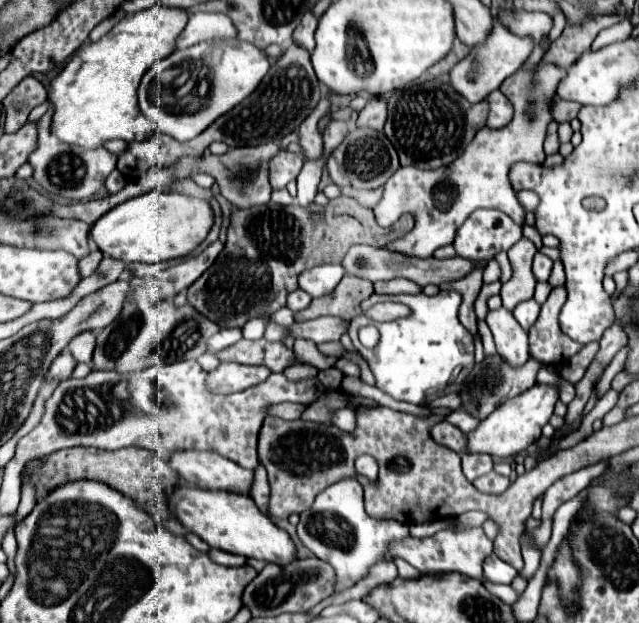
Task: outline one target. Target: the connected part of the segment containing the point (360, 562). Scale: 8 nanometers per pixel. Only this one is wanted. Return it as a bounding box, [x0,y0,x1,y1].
[297,479,409,591]

